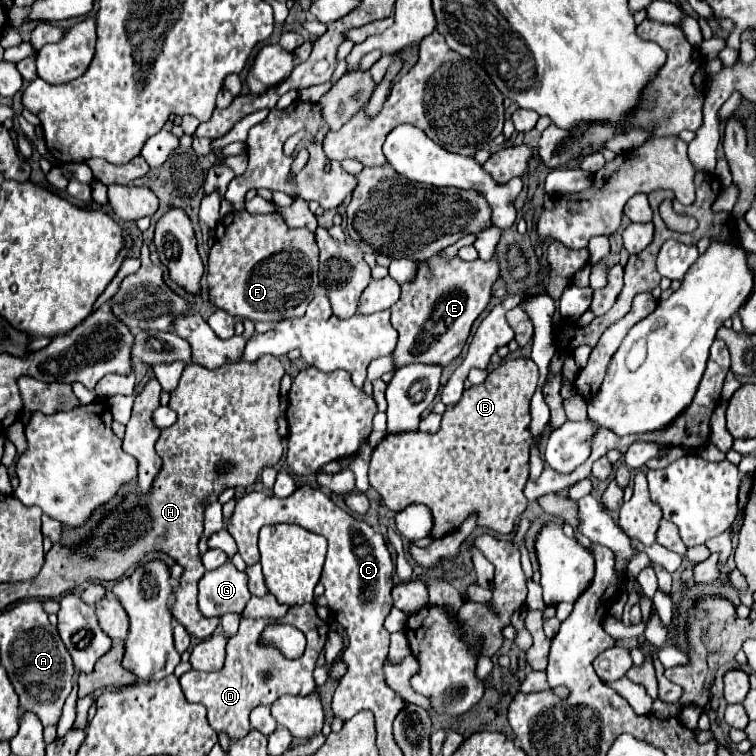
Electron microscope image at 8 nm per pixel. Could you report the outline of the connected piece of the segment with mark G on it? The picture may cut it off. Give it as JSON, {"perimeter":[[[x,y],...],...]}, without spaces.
{"perimeter":[[[230,562],[206,572],[198,584],[198,606],[206,618],[220,618],[228,612],[240,616],[250,596],[248,576]]]}

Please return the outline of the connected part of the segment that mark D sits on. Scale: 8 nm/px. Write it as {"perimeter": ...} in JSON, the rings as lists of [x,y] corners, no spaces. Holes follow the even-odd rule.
{"perimeter":[[[314,604],[292,606],[288,610],[288,614],[282,616],[280,620],[266,620],[266,618],[248,620],[248,618],[242,618],[238,632],[228,638],[226,662],[224,662],[222,670],[214,672],[214,674],[188,670],[186,674],[180,676],[182,692],[184,692],[188,702],[198,702],[198,704],[206,706],[208,724],[218,734],[226,734],[226,736],[232,736],[232,738],[246,736],[246,732],[250,730],[248,714],[250,714],[252,708],[256,708],[260,704],[272,704],[274,700],[278,700],[284,694],[310,694],[310,692],[314,692],[316,686],[314,686],[312,672],[314,672],[316,660],[318,660],[318,654],[324,648],[328,630],[330,630],[328,622],[320,620]],[[270,622],[292,624],[300,632],[304,632],[304,636],[308,640],[304,656],[300,656],[298,660],[290,660],[278,648],[270,648],[270,646],[260,644],[260,636]]]}

